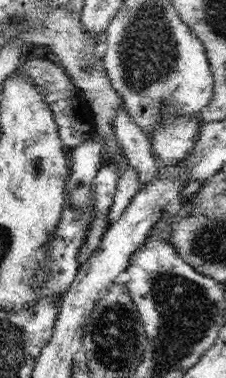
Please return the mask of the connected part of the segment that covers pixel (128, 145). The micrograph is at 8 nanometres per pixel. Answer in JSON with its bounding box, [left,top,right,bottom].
[114,107,160,189]

